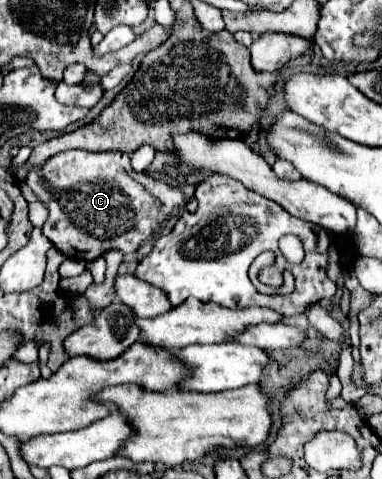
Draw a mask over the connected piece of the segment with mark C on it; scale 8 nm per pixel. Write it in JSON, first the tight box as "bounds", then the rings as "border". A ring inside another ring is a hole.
{"bounds":[26,150,184,262],"border":[[[66,150],[48,158],[44,166],[30,170],[26,186],[36,194],[36,198],[48,208],[48,220],[42,226],[44,236],[68,258],[78,258],[78,262],[92,262],[108,250],[120,250],[132,254],[138,250],[140,242],[150,238],[164,218],[184,202],[178,188],[154,180],[144,172],[134,172],[130,166],[130,154],[90,154],[86,150]]]}

